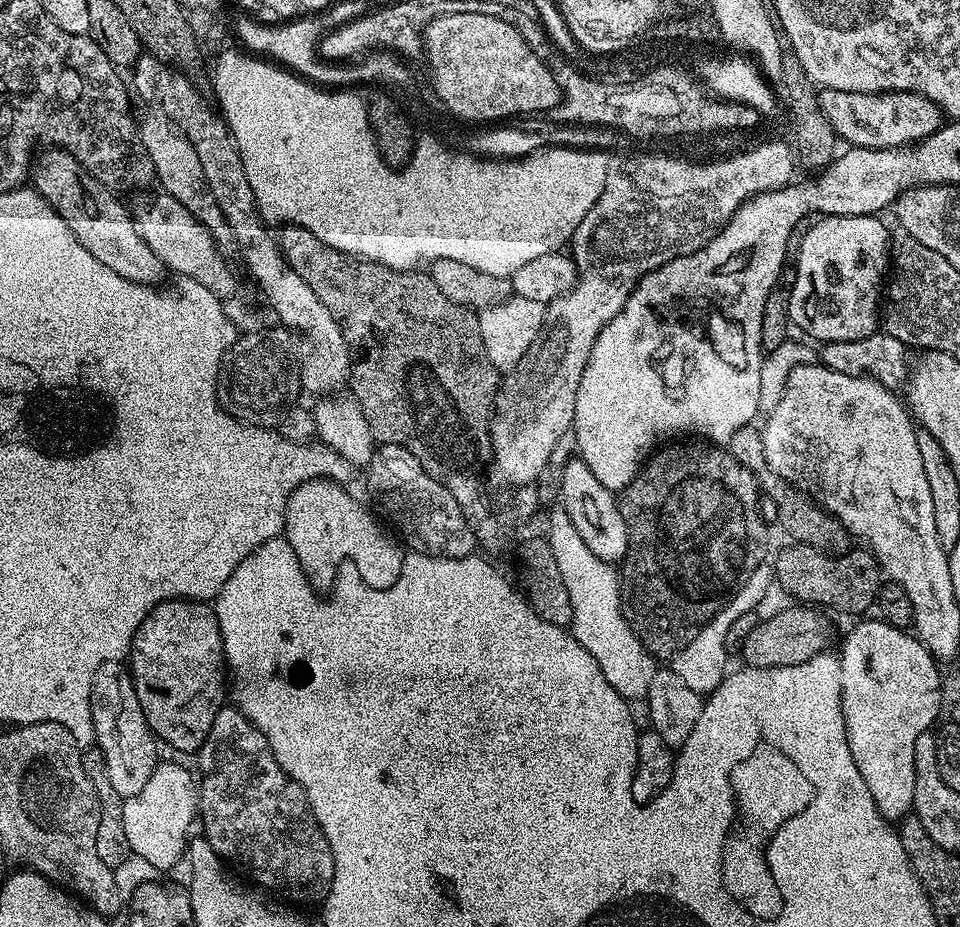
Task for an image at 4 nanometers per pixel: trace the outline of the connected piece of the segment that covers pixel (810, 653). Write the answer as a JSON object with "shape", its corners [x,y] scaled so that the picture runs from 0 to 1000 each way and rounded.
{"shape":[[[846,654],[817,656],[805,665],[796,665],[778,685],[773,700],[774,715],[781,721],[814,721],[840,714],[855,707],[867,690],[867,673],[857,659]]]}

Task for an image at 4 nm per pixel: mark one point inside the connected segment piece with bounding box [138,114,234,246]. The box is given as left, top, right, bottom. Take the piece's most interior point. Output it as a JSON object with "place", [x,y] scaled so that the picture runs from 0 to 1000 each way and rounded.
{"place":[182,178]}

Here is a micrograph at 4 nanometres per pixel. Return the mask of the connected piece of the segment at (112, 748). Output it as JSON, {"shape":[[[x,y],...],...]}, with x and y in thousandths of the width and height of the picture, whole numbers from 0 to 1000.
{"shape":[[[116,712],[102,718],[96,737],[96,789],[99,806],[110,818],[110,833],[127,861],[146,859],[157,847],[165,823],[165,799],[144,757],[142,741],[132,715]]]}

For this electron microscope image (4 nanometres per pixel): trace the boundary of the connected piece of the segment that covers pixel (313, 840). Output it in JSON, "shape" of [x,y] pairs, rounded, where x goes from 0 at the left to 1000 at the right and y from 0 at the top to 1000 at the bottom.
{"shape":[[[230,762],[227,770],[223,770],[223,783],[219,783],[219,792],[208,807],[206,819],[206,885],[213,888],[210,900],[229,927],[247,942],[255,941],[259,945],[257,948],[276,963],[297,967],[292,969],[309,971],[313,975],[336,973],[348,951],[348,921],[344,908],[340,908],[340,900],[327,882],[315,848],[290,826],[273,787],[266,785],[249,764]]]}

